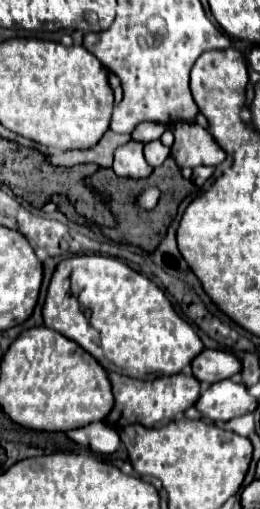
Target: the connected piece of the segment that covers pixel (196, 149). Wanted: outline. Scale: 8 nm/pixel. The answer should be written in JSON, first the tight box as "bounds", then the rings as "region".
{"bounds":[172,123,226,167],"region":[[[178,123],[172,127],[172,131],[176,137],[172,157],[180,167],[216,167],[226,159],[224,149],[220,149],[214,137],[198,123]]]}

